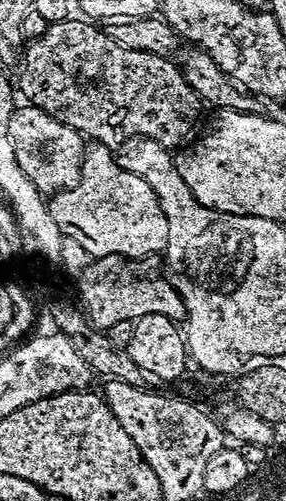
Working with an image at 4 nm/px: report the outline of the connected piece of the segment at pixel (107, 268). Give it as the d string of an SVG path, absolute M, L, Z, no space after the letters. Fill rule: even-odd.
M101 256L92 259L78 273L79 300L86 319L96 329L105 330L122 320L140 320L145 314L165 314L179 322L184 319L183 300L166 275L159 276L150 259L127 260L122 256Z

